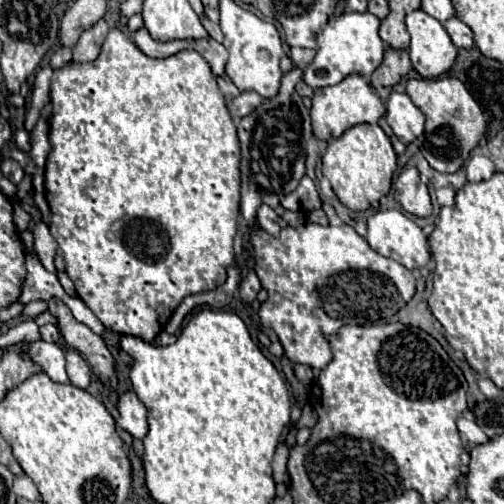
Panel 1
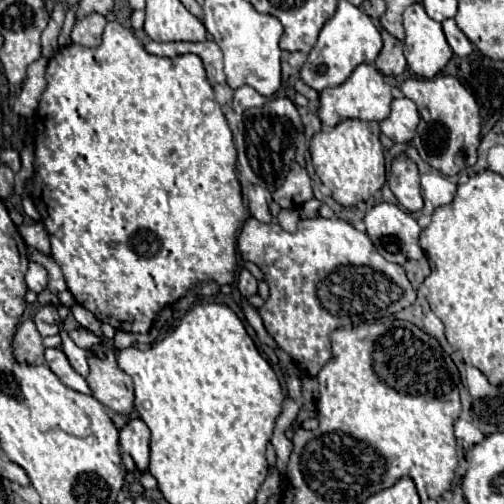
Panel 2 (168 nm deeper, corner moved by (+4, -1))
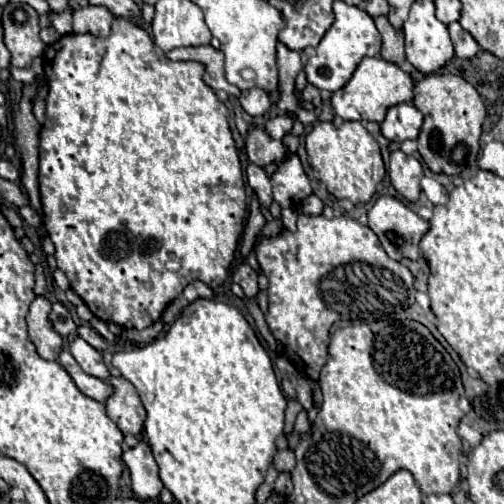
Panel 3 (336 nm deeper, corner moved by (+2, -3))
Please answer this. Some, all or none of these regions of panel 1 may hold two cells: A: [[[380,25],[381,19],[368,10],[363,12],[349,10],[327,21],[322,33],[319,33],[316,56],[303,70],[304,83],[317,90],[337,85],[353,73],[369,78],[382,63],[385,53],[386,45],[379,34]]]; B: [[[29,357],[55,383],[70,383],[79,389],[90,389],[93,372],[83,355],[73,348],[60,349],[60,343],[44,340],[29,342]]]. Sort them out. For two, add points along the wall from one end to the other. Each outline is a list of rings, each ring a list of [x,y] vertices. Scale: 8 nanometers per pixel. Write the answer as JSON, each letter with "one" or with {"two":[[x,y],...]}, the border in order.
{"A":"one","B":{"two":[[66,349],[64,352],[65,371],[70,382]]}}

